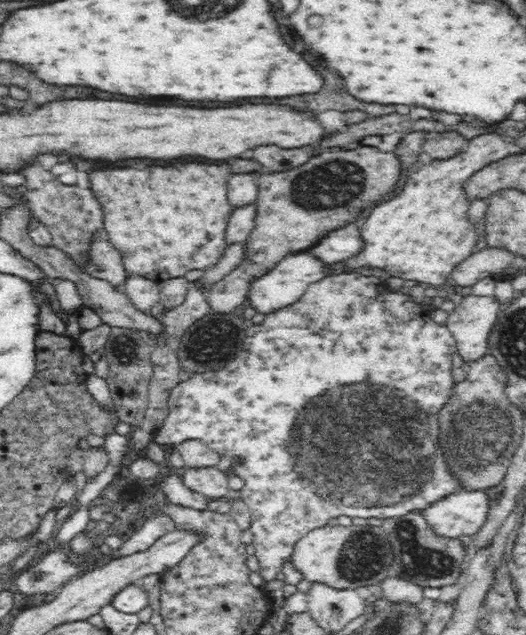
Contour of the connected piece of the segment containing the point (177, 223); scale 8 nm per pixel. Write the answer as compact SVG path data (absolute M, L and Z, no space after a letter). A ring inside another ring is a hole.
M199 164L199 178L205 180L205 184L179 184L179 186L173 186L173 182L179 180L179 172L163 172L163 168L145 168L145 170L135 170L135 168L121 168L121 170L103 170L103 172L93 172L91 174L91 180L93 180L93 192L99 196L99 200L103 204L113 204L113 206L105 206L105 228L107 234L107 240L121 253L126 272L129 276L135 276L149 280L155 283L164 282L167 280L174 280L184 278L187 272L191 270L207 271L219 264L219 260L223 258L225 250L227 250L227 226L229 226L229 220L233 216L233 210L235 206L229 202L229 196L227 196L227 184L229 184L229 178L231 178L231 172L229 172L229 164L223 164L223 166L203 166Z

